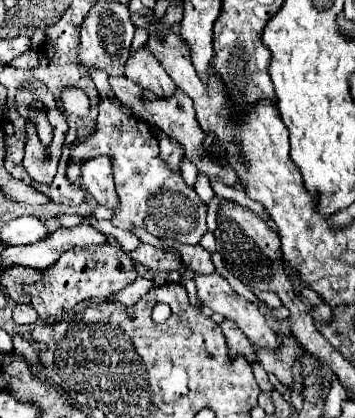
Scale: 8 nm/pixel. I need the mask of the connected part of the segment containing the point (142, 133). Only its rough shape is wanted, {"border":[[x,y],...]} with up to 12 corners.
{"border":[[101,99],[71,157],[113,157],[111,223],[197,245],[207,205],[149,125]]}

